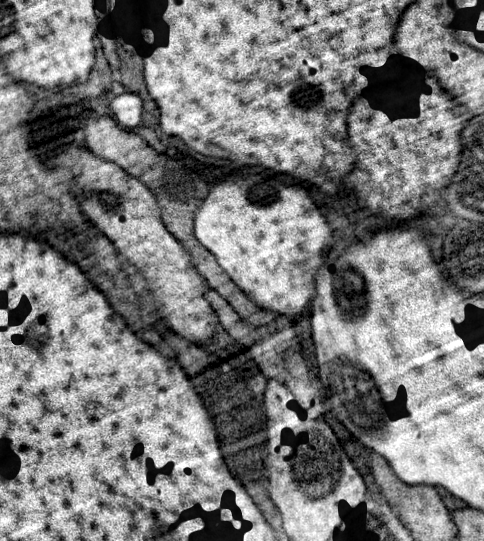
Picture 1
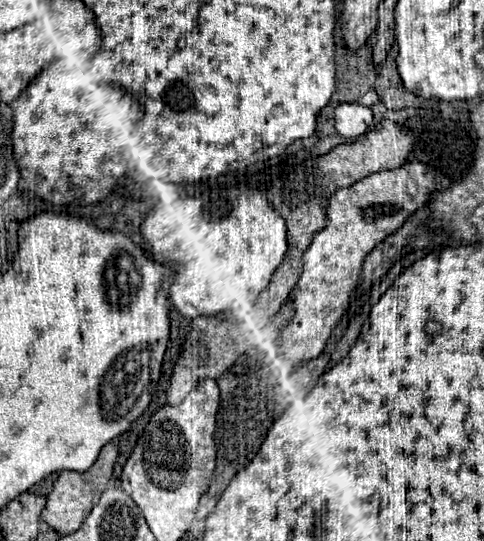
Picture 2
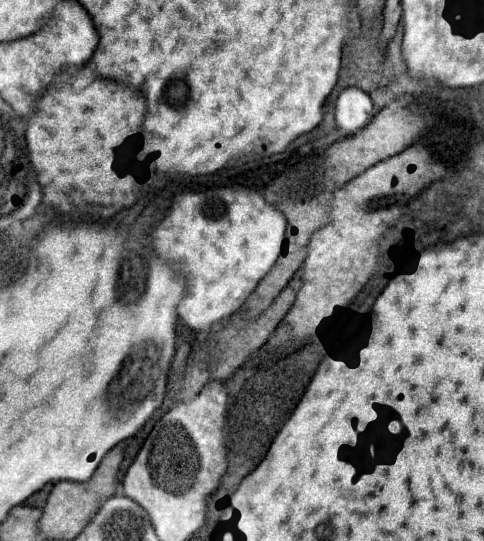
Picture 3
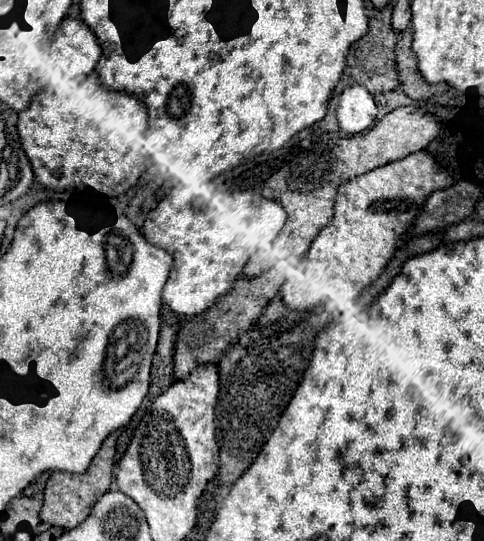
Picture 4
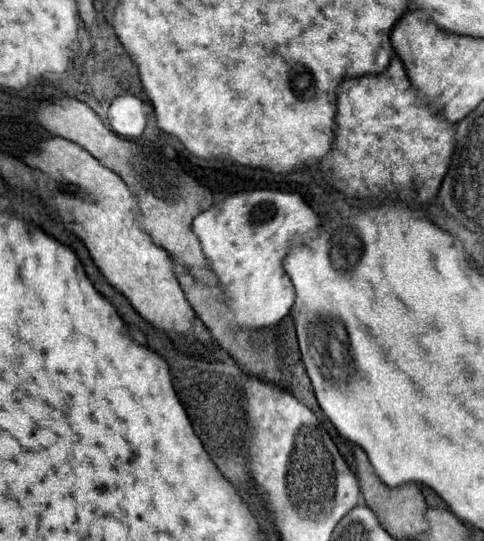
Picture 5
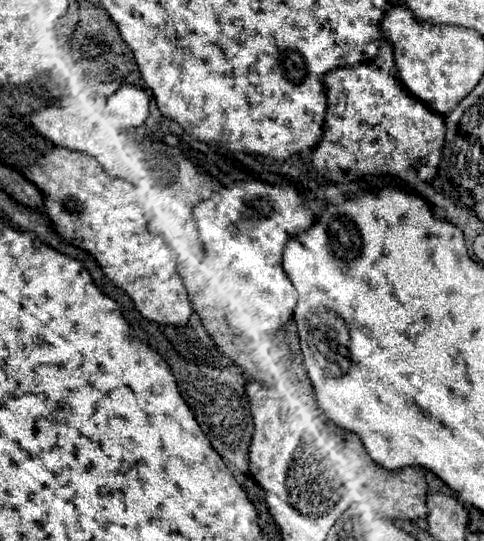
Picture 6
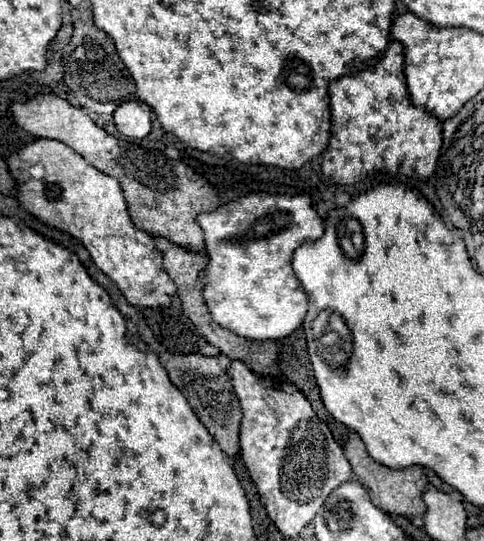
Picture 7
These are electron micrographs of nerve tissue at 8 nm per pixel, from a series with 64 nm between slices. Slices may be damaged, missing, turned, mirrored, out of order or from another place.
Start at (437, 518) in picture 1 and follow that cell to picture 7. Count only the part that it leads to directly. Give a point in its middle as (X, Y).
(397, 490)

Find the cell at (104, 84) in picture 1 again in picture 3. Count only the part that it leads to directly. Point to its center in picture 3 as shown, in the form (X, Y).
(399, 82)

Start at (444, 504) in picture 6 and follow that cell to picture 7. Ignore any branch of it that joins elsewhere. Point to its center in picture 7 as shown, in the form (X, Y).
(445, 522)

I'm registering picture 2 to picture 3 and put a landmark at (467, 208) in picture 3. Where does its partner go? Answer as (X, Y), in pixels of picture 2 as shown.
(474, 218)

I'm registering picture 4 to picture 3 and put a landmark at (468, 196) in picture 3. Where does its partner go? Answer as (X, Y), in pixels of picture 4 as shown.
(468, 206)

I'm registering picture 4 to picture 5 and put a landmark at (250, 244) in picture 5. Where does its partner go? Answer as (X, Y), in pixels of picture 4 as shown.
(215, 232)

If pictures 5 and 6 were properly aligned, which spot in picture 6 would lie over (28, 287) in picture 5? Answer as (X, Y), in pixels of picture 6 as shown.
(33, 290)

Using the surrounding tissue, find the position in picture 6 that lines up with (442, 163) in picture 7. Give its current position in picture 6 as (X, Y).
(443, 159)

